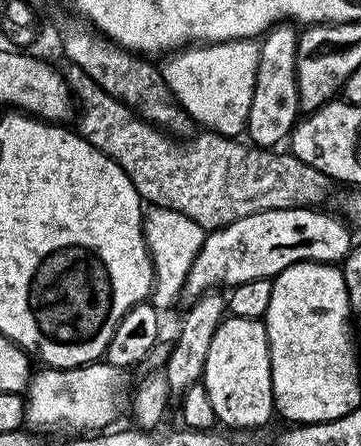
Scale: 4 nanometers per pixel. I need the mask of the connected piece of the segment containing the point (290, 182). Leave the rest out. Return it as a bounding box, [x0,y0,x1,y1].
[64,65,332,233]

